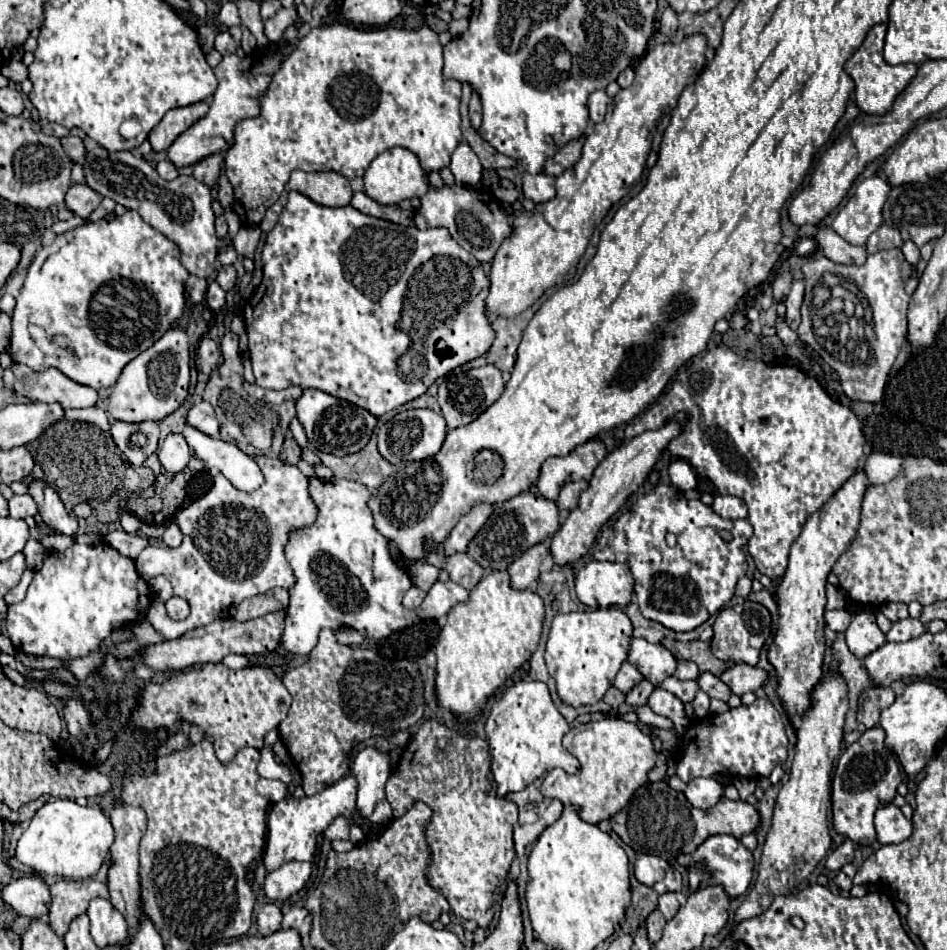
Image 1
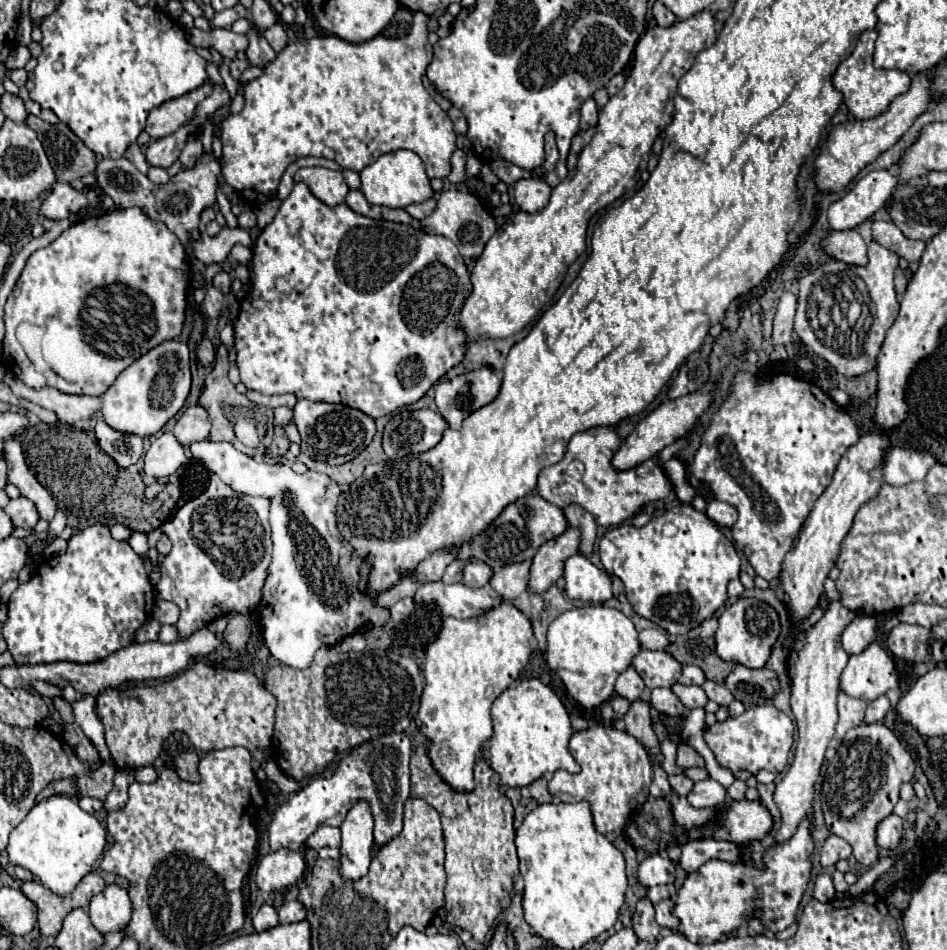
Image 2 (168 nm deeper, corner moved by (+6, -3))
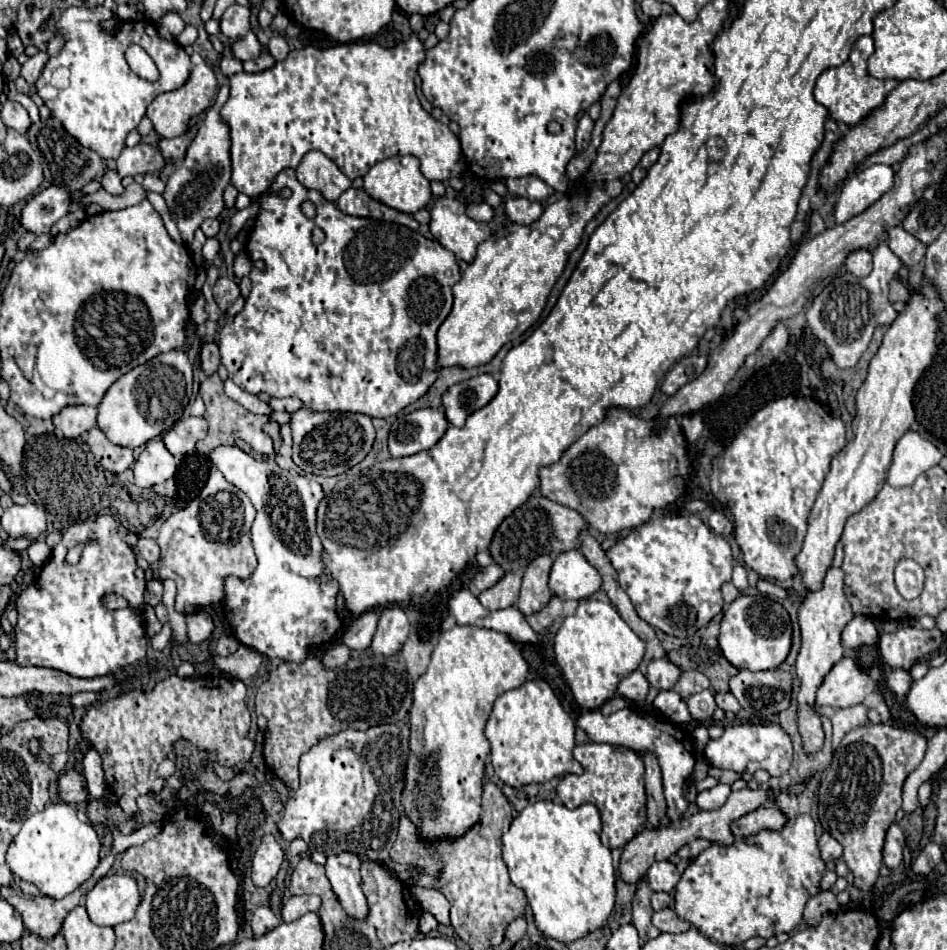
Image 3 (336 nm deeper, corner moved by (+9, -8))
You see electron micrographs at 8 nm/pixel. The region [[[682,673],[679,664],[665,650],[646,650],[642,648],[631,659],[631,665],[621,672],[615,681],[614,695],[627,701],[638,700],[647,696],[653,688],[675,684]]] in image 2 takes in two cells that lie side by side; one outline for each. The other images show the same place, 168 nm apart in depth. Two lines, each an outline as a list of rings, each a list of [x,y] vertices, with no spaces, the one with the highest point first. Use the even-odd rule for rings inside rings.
[[[642,647],[631,659],[631,667],[635,668],[643,679],[647,692],[653,688],[670,688],[682,673],[682,664],[665,650],[646,650]]]
[[[631,665],[621,672],[615,681],[614,695],[621,696],[627,701],[638,700],[639,697],[647,696],[647,694],[643,679]]]

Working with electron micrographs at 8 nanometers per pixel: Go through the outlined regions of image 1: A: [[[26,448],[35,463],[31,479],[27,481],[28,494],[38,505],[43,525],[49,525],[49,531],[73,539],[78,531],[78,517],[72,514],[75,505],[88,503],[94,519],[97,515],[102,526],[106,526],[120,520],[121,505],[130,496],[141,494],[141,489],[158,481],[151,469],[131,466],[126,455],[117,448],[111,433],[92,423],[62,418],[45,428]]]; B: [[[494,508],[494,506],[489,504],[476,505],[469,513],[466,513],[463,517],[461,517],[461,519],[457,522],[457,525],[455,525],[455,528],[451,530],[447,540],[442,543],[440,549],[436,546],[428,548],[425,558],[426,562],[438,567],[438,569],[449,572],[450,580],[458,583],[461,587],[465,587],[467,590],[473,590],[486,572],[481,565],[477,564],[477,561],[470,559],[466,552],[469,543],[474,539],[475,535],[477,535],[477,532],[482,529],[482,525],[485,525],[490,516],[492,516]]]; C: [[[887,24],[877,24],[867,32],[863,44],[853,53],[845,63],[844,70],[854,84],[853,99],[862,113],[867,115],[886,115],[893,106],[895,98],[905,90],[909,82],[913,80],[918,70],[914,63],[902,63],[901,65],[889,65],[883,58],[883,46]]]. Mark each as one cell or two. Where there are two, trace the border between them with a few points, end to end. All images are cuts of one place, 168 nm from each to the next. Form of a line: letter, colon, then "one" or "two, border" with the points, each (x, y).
A: two, border (31, 478), (40, 478), (48, 484), (60, 497), (64, 506), (71, 512)
B: two, border (440, 549), (440, 552), (445, 557), (454, 552), (465, 552)
C: one

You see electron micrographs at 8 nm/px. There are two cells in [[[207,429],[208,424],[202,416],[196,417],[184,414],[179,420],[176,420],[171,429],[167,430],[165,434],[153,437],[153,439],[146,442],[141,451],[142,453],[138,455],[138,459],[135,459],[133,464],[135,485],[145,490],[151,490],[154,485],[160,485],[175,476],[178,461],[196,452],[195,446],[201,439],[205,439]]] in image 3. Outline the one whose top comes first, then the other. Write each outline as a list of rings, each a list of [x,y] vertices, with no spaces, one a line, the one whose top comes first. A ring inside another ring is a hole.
[[[184,414],[162,435],[162,442],[174,458],[180,460],[196,452],[195,446],[205,439],[207,429],[208,424],[202,416]]]
[[[162,435],[146,442],[141,452],[133,464],[135,485],[151,490],[154,485],[175,476],[179,460],[166,449]]]

